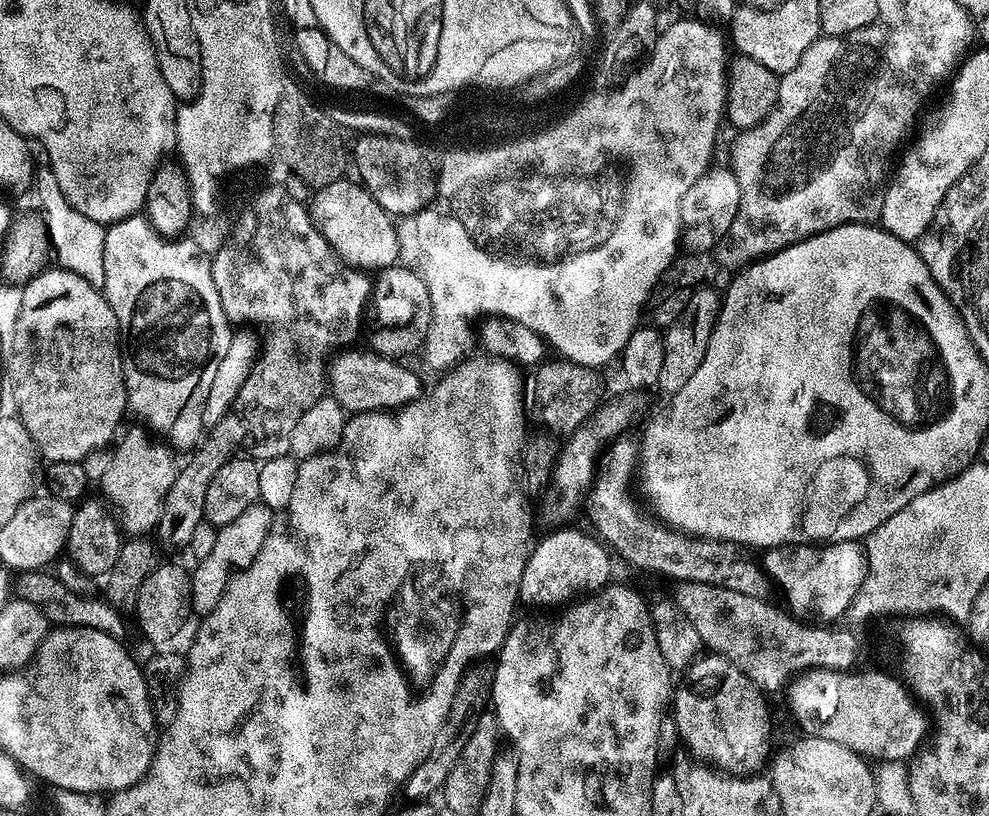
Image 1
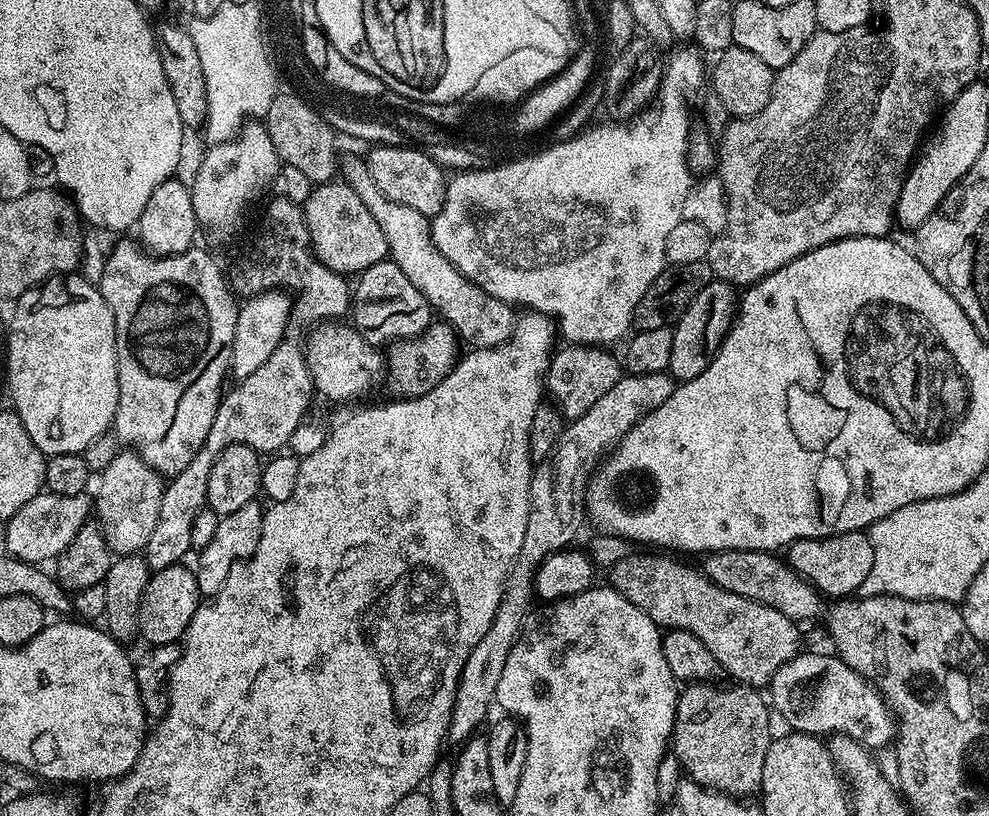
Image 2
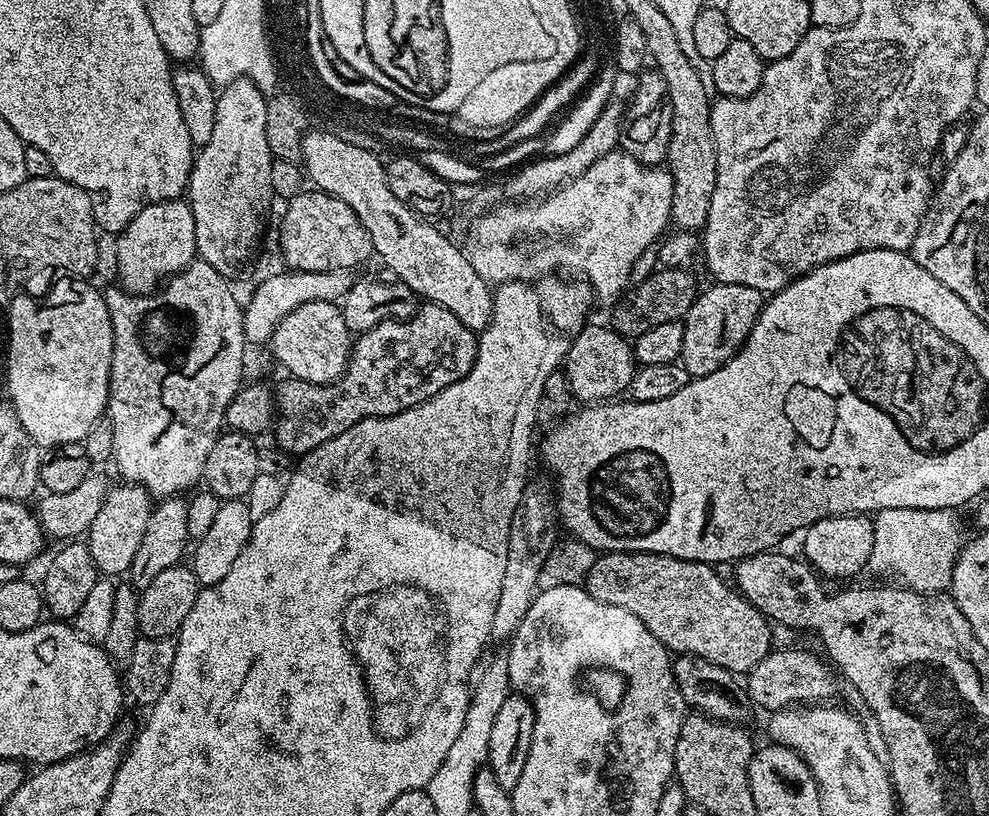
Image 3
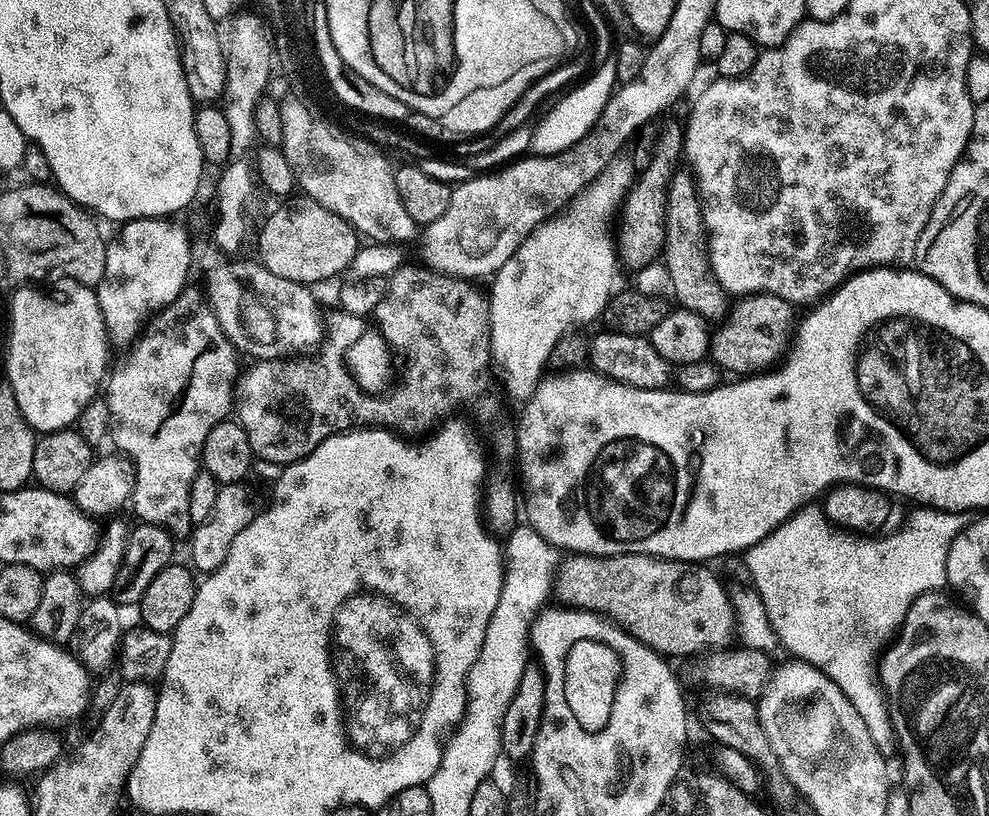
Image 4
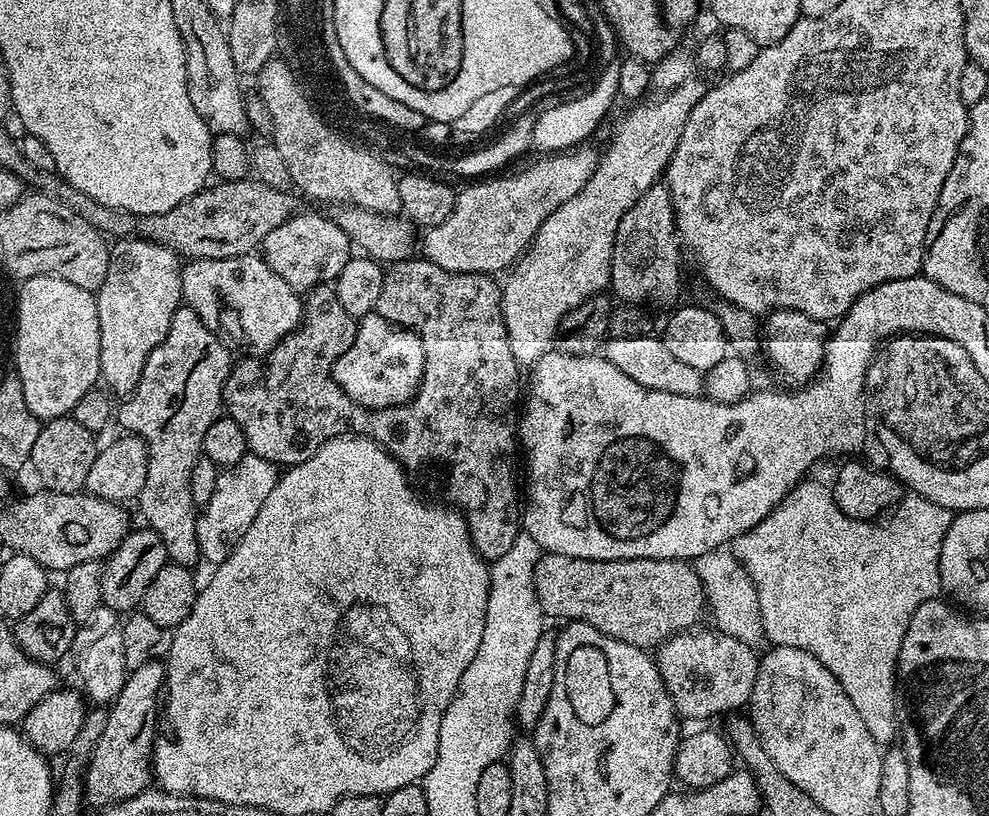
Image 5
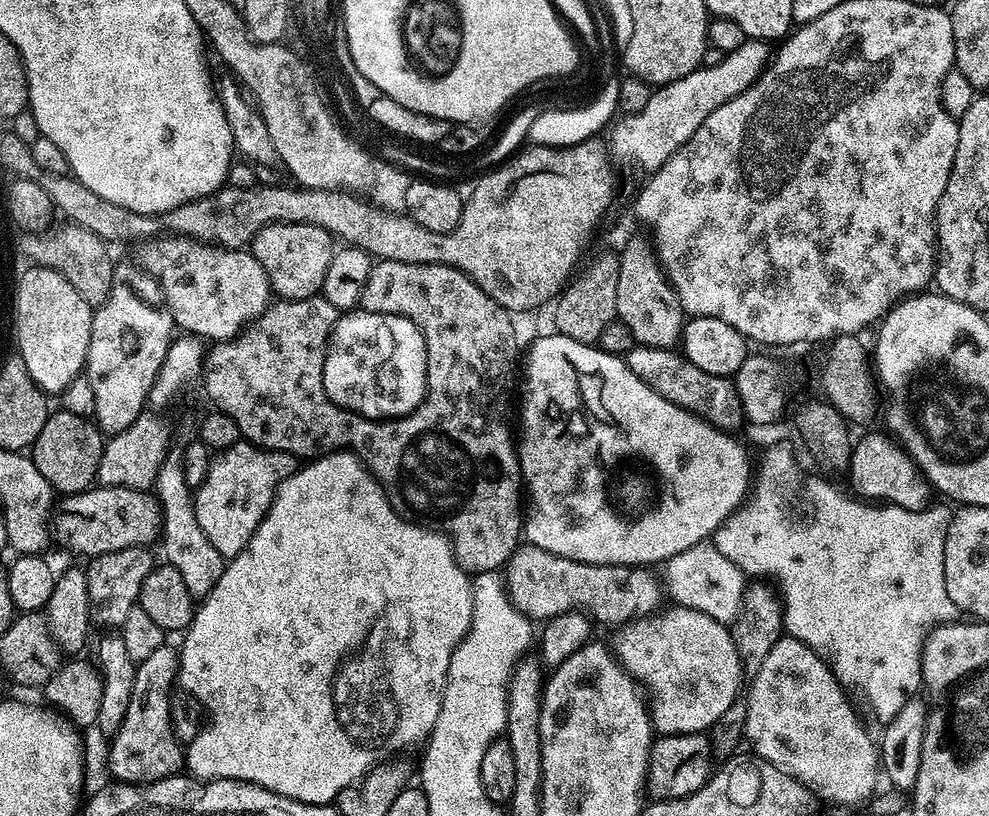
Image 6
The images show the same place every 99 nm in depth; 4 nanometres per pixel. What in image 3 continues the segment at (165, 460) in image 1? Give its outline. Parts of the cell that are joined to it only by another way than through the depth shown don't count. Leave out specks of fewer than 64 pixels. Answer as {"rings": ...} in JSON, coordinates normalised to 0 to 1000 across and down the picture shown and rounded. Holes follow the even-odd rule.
{"rings":[[[121,591],[118,598],[117,594],[110,597],[107,615],[103,615],[103,625],[99,625],[87,653],[91,684],[95,684],[98,702],[118,708],[132,697],[135,679],[140,679],[140,669],[144,669],[144,658],[148,656],[148,640],[152,640],[155,621],[155,609],[140,593]]]}

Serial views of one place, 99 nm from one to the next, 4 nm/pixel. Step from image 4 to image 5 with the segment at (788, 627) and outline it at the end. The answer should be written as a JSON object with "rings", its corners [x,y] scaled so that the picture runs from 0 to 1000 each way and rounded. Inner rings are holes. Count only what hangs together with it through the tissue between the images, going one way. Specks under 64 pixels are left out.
{"rings":[[[817,586],[806,593],[801,604],[778,632],[770,635],[770,640],[766,640],[766,645],[762,645],[757,652],[741,662],[738,668],[740,680],[757,701],[757,706],[765,721],[766,741],[769,744],[768,762],[771,770],[771,783],[776,787],[778,784],[777,789],[781,792],[807,793],[809,797],[817,798],[835,816],[835,820],[839,821],[839,825],[843,826],[843,830],[851,838],[856,854],[868,869],[874,888],[889,914],[901,913],[905,908],[903,907],[904,902],[907,903],[908,900],[908,810],[910,806],[910,789],[914,784],[924,748],[928,748],[928,743],[932,743],[937,735],[947,734],[951,729],[950,680],[952,679],[952,664],[957,659],[957,650],[961,650],[961,640],[965,631],[962,623],[953,623],[944,615],[940,615],[935,608],[925,605],[915,607],[910,616],[905,619],[902,630],[902,638],[899,642],[859,635],[855,630],[851,630],[847,615],[843,615],[840,597],[836,592],[828,593],[827,589]]]}

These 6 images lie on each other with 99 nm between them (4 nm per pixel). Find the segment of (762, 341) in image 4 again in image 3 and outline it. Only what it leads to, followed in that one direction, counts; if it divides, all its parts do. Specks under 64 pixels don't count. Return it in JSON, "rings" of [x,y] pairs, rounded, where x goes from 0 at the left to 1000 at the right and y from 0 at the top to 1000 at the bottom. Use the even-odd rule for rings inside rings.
{"rings":[[[727,346],[717,347],[717,353],[705,362],[704,369],[698,375],[698,380],[691,390],[692,408],[690,409],[690,429],[686,445],[696,455],[697,462],[713,461],[722,458],[730,447],[751,424],[752,417],[758,409],[758,404],[768,388],[772,379],[774,359],[758,350],[749,348],[730,348]]]}

